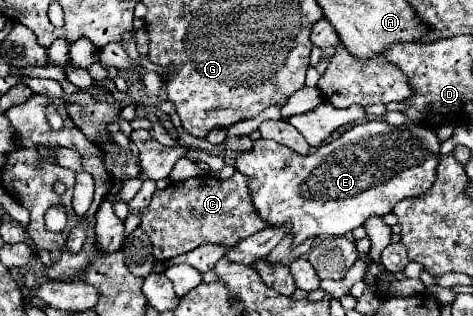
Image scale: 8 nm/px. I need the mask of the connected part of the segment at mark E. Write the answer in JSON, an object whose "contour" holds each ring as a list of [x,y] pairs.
{"contour":[[[372,119],[354,125],[342,137],[332,143],[320,145],[314,153],[302,157],[280,145],[276,141],[260,139],[254,143],[252,151],[240,153],[236,159],[236,169],[250,177],[250,191],[256,211],[268,225],[290,223],[290,233],[294,235],[294,245],[304,243],[308,237],[320,235],[346,235],[352,229],[366,223],[368,217],[382,217],[392,211],[392,207],[402,199],[414,199],[424,195],[434,179],[440,161],[440,139],[434,129],[426,125],[388,125],[386,121]]]}

